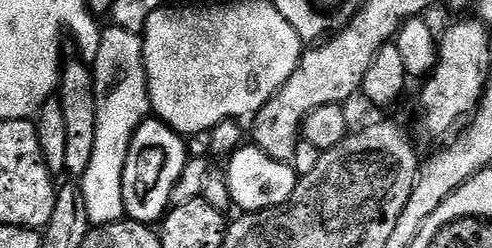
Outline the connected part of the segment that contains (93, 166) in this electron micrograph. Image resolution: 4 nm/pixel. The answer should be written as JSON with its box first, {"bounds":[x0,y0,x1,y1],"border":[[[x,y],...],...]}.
{"bounds":[79,25,152,224],"border":[[[115,25],[101,30],[98,57],[92,67],[94,93],[98,109],[98,137],[94,137],[94,157],[79,180],[80,192],[86,197],[86,213],[89,224],[116,223],[124,214],[122,177],[126,169],[126,157],[134,135],[149,118],[152,100],[148,98],[148,74],[144,68],[144,40]]]}

